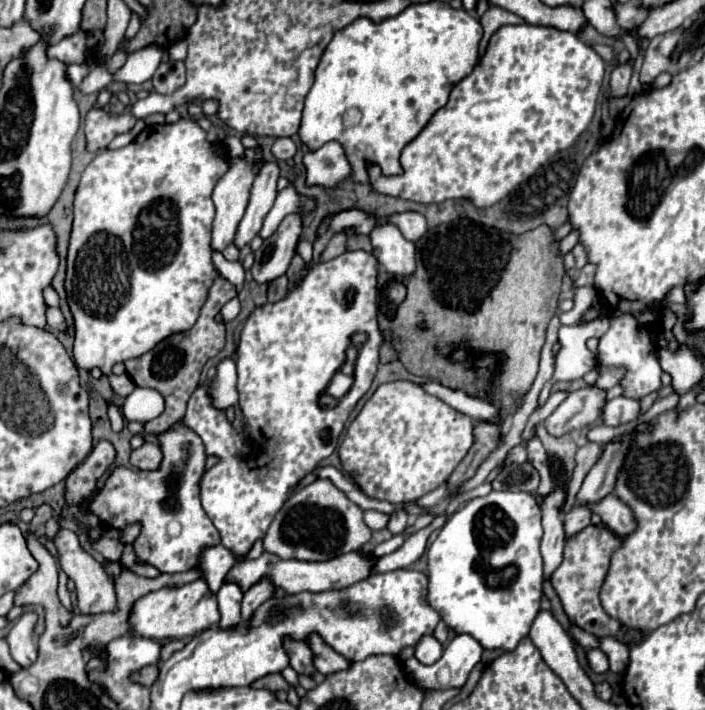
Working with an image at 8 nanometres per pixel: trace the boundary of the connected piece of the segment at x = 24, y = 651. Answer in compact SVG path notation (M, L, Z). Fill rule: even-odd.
M26 612L22 614L10 634L8 634L8 646L10 646L10 652L12 652L12 658L28 668L30 664L34 664L34 660L38 658L38 646L36 646L36 622L38 622L38 614L36 612Z

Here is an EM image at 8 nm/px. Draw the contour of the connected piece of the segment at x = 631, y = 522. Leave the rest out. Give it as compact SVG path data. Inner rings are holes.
M610 494L608 498L604 498L602 502L590 506L592 512L602 516L602 524L606 528L610 528L614 534L618 534L620 538L630 536L636 530L636 516L634 512L620 502L620 498L616 498L614 494Z

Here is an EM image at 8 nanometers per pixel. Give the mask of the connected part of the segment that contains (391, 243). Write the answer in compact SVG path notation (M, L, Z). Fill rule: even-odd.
M392 222L376 226L374 232L370 234L370 240L372 240L372 254L390 274L396 276L414 272L416 268L414 242L406 240Z

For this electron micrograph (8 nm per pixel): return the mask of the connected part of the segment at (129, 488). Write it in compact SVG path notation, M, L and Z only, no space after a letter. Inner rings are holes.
M182 420L172 424L168 430L160 432L158 442L162 450L160 466L156 470L138 470L138 472L122 470L122 466L116 466L108 474L102 490L92 498L90 512L98 516L108 528L114 528L120 532L132 524L140 524L140 534L132 544L138 560L156 566L160 572L186 572L198 566L200 556L206 548L220 544L220 532L216 530L216 526L212 524L212 520L208 518L208 514L202 510L202 504L200 504L200 482L206 474L208 454L206 454L202 438L192 428L188 428ZM174 524L178 524L180 528L178 534L170 532Z

